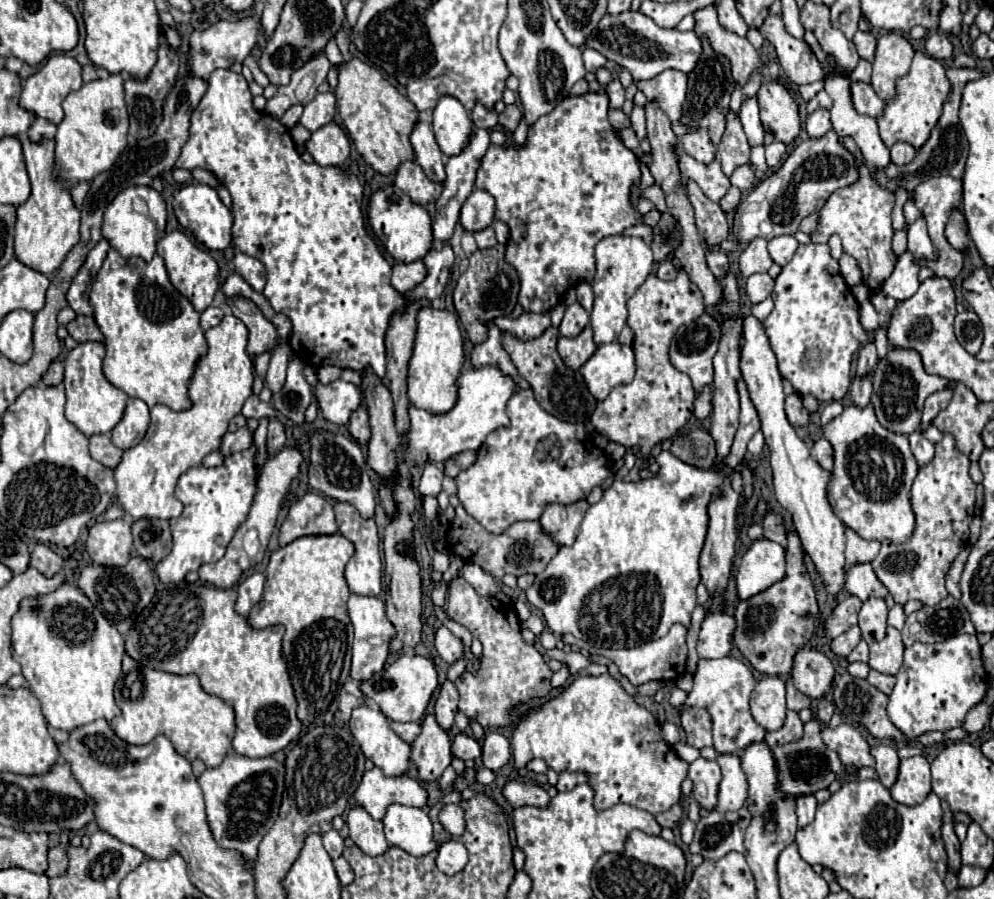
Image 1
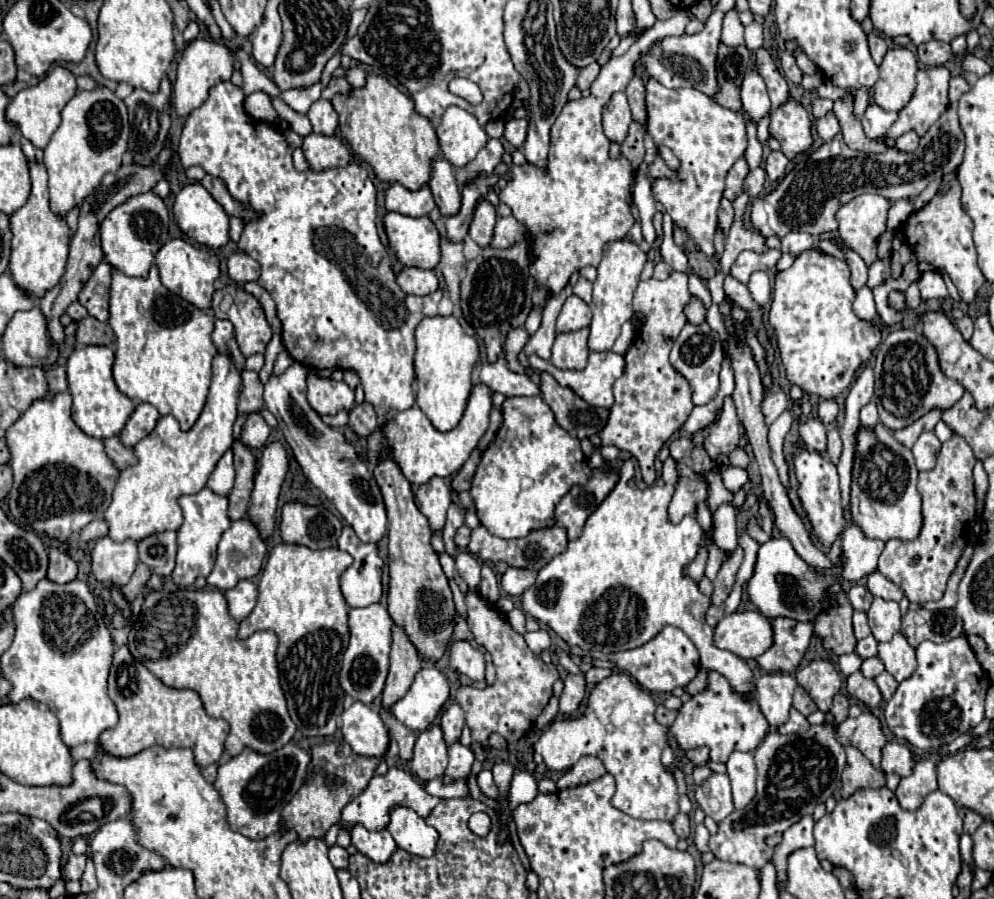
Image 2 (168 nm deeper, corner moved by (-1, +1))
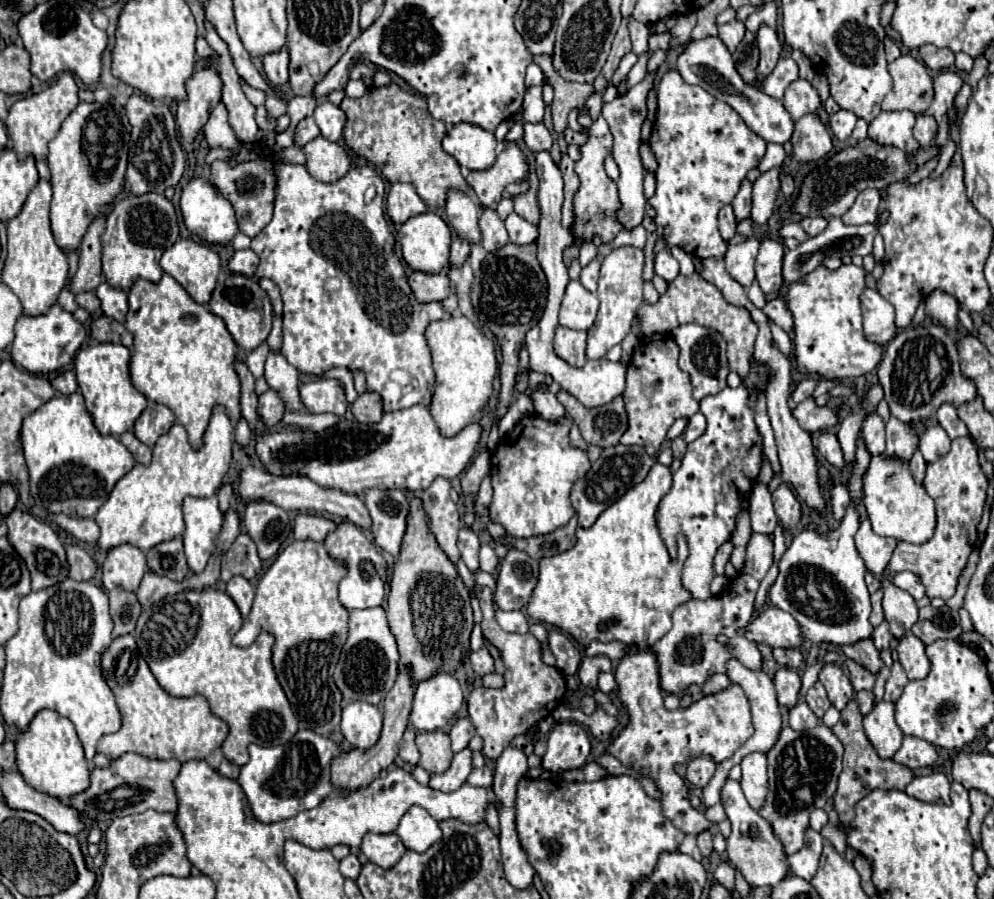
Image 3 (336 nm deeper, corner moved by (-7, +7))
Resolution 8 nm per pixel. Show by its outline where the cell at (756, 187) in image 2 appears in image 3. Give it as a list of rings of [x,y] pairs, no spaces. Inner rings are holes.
[[[770,169],[762,173],[752,189],[752,219],[758,225],[764,225],[772,213],[774,199],[780,189],[780,173],[782,169]]]

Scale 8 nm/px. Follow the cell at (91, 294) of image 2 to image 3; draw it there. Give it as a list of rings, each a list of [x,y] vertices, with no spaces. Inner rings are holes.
[[[102,281],[96,289],[96,297],[102,303],[104,315],[108,315],[114,321],[124,323],[124,317],[126,317],[126,311],[128,311],[128,297],[122,289],[116,289],[110,283]]]

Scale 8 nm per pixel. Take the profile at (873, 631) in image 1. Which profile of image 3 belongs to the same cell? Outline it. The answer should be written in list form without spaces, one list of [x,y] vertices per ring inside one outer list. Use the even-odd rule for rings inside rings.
[[[894,585],[884,587],[882,609],[884,609],[884,619],[890,625],[892,637],[902,637],[918,619],[918,609],[912,595],[904,593],[902,589],[896,589]]]

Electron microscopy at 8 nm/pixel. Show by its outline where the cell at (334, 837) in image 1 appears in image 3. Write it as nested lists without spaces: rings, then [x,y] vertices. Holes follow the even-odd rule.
[[[346,855],[342,861],[340,861],[340,873],[344,877],[350,877],[350,879],[356,879],[360,875],[360,861],[356,855]]]

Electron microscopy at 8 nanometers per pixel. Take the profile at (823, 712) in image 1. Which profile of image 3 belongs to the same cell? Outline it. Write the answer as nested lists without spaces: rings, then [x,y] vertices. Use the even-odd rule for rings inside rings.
[[[858,691],[856,695],[854,695],[854,699],[858,701],[858,709],[860,709],[860,713],[864,715],[864,713],[870,713],[870,709],[872,709],[872,705],[874,705],[874,699],[872,699],[874,695],[872,695],[872,691]]]

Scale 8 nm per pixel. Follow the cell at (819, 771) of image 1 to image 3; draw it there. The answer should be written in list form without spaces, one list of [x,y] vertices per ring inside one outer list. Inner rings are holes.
[[[820,723],[814,729],[804,729],[804,731],[794,731],[790,727],[784,727],[780,731],[778,741],[774,743],[774,747],[766,753],[768,771],[770,771],[768,797],[766,797],[766,803],[758,809],[758,813],[772,825],[772,831],[780,839],[780,843],[784,845],[786,855],[796,853],[804,845],[804,829],[808,827],[810,813],[816,807],[824,807],[834,797],[836,785],[838,785],[838,775],[842,773],[842,755],[844,755],[842,743],[832,733],[832,729],[826,727],[824,723]]]

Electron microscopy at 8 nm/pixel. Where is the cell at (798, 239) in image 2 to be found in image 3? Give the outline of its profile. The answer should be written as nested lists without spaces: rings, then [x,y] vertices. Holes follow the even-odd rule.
[[[806,217],[806,219],[800,221],[800,225],[802,225],[802,229],[808,233],[808,237],[816,237],[818,233],[824,231],[824,227],[828,225],[828,221],[822,219],[822,217],[814,217],[814,219]]]

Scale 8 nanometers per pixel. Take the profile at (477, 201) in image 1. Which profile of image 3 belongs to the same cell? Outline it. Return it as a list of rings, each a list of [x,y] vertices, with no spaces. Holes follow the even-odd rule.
[[[486,207],[482,211],[482,217],[480,217],[480,233],[482,233],[482,247],[486,251],[496,251],[496,249],[500,249],[502,245],[508,243],[508,233],[506,233],[504,221],[490,207]]]

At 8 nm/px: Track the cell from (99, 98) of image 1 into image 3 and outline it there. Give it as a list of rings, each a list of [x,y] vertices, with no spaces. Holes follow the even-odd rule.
[[[112,97],[106,103],[80,101],[48,143],[48,167],[54,189],[50,221],[56,243],[64,251],[78,249],[90,221],[118,197],[126,175],[130,129],[132,125],[128,123],[124,105]]]

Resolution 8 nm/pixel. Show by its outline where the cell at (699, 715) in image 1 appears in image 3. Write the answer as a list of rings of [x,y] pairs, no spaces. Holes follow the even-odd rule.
[[[700,755],[700,757],[694,757],[688,763],[686,777],[696,787],[704,787],[710,781],[710,777],[714,775],[714,769],[716,769],[716,763],[712,761],[712,757],[710,755]]]

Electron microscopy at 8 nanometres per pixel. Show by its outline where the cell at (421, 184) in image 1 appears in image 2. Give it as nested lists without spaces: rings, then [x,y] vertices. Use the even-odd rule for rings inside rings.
[[[394,183],[386,191],[386,211],[402,213],[408,217],[424,217],[434,207],[436,207],[436,203],[434,203],[434,197],[432,197],[428,185],[424,185],[422,189],[418,189],[414,193],[414,191],[408,191],[406,187],[402,187],[400,183]]]

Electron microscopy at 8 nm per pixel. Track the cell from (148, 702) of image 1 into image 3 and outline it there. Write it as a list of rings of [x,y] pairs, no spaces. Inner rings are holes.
[[[132,635],[116,637],[102,657],[102,671],[108,687],[116,695],[118,709],[122,713],[122,727],[116,733],[104,735],[98,741],[98,751],[106,757],[120,757],[124,753],[138,753],[148,759],[206,759],[210,753],[222,747],[228,737],[228,725],[216,717],[208,701],[202,695],[174,697],[166,693],[156,677],[152,675],[148,663],[138,653]]]

